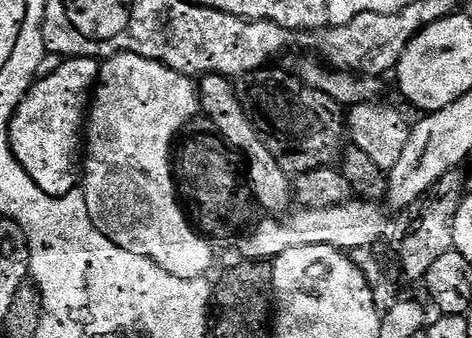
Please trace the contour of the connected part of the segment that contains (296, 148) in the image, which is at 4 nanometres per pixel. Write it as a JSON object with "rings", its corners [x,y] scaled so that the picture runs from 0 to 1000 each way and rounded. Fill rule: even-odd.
{"rings":[[[576,210],[530,213],[506,228],[498,251],[521,349],[555,420],[564,420],[564,444],[581,456],[581,479],[619,527],[648,515],[648,503],[710,488],[725,459],[727,414],[733,414],[733,355],[722,311],[682,278],[682,266],[659,260],[633,222]]]}

